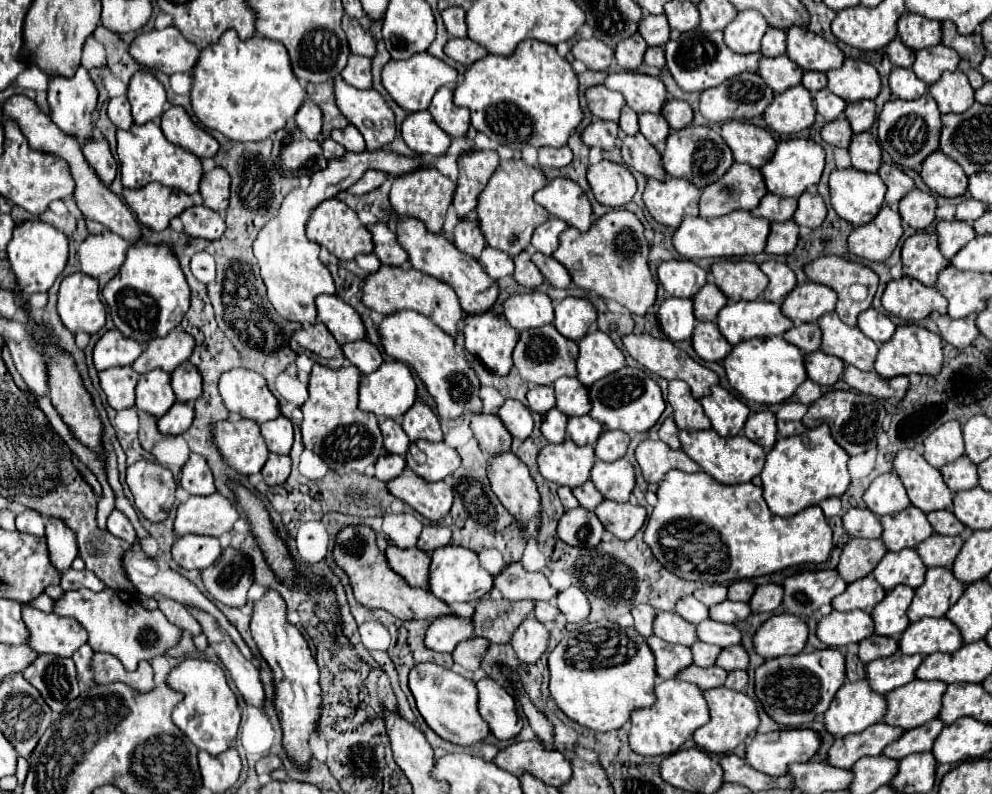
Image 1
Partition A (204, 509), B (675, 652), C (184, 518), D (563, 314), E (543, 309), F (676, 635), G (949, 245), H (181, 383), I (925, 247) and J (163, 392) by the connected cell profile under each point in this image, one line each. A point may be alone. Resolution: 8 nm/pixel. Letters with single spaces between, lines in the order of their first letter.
A C
B
D
E
F
G
H
I
J

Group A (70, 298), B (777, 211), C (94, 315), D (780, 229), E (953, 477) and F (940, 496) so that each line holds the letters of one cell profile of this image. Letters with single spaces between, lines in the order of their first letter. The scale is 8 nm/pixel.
A C
B
D
E
F

